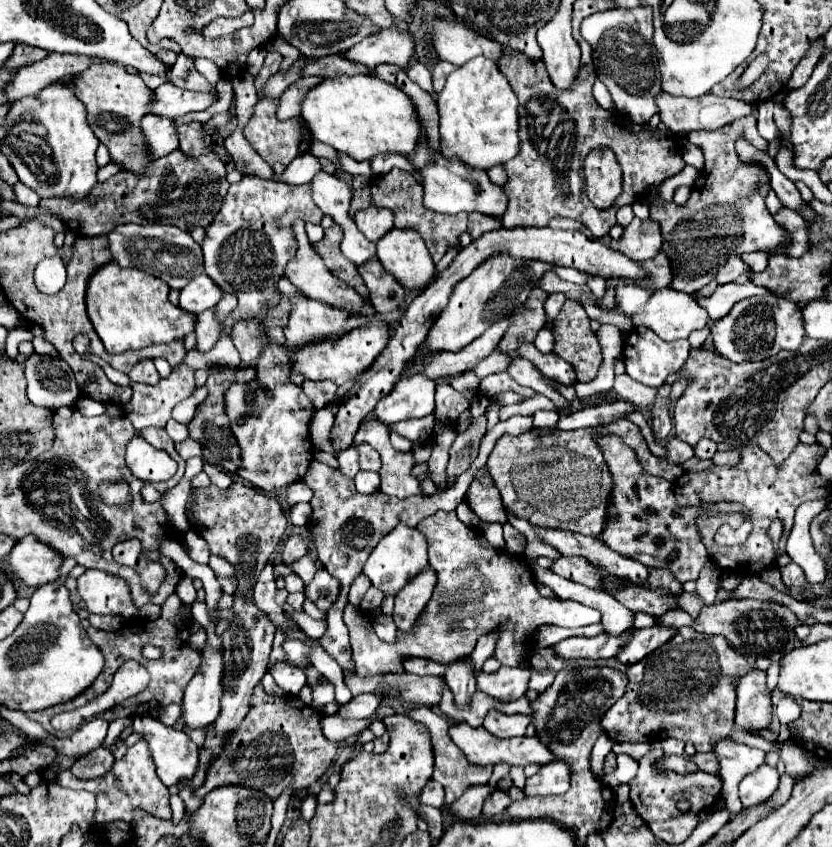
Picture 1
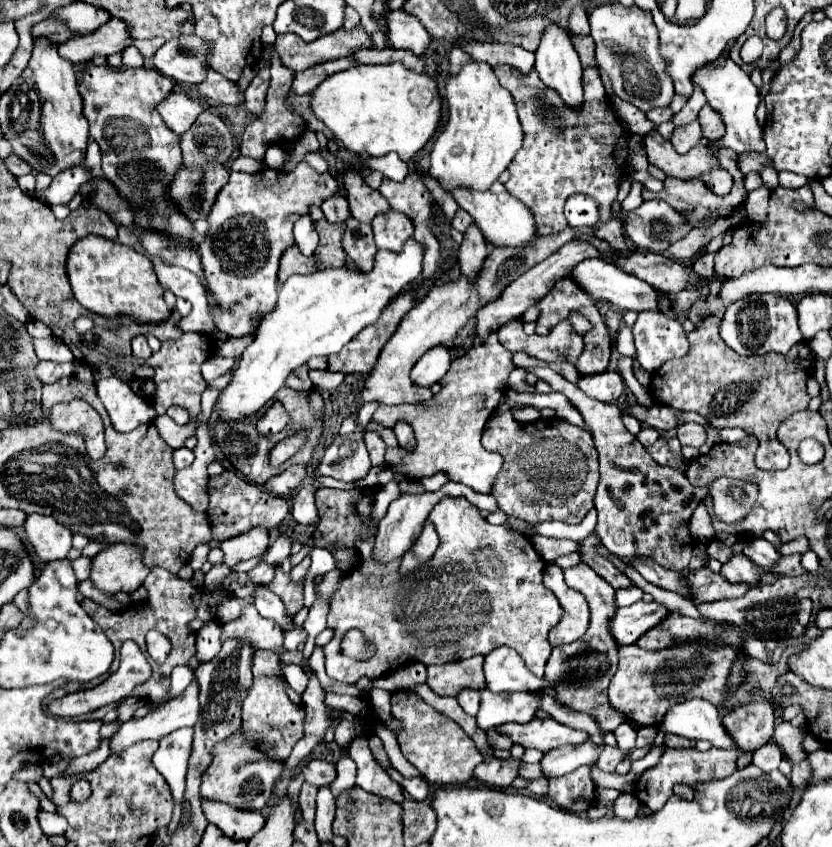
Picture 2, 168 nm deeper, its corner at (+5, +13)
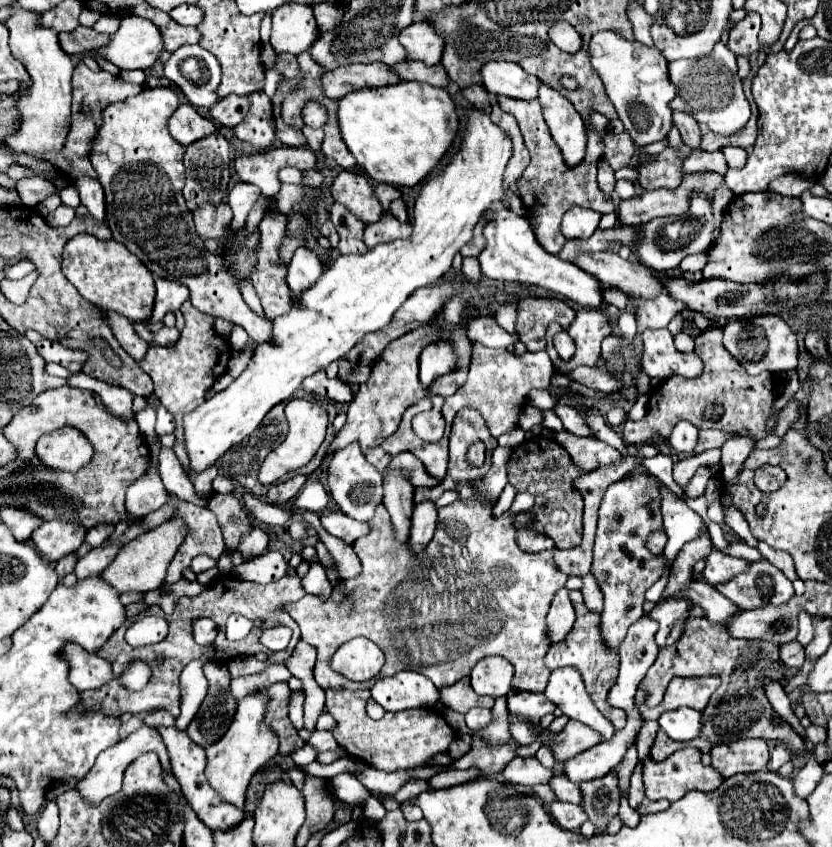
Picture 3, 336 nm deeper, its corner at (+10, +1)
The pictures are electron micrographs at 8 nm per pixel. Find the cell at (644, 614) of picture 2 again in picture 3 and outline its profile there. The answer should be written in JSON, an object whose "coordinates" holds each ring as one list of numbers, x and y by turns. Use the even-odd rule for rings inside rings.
{"coordinates":[[671,598,671,600,659,602,653,608,653,612,649,612,649,616,659,622,659,632,655,636,657,644,659,646,671,646,683,634,683,626,679,626,679,622,687,616,687,600]]}

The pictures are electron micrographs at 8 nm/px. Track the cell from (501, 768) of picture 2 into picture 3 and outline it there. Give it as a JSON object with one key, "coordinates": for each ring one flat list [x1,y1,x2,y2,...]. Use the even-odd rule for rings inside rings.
{"coordinates":[[535,756,533,758,515,758,509,762,503,772,505,782,515,786,535,786,535,784,547,784,553,778,553,770,545,768]]}

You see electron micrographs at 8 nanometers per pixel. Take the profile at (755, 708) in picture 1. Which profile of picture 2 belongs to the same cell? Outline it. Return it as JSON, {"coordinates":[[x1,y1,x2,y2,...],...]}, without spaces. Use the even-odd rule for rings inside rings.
{"coordinates":[[754,686,750,692,750,702,736,706,722,718,722,724,734,738,738,750,754,752,772,738,776,726,774,706,764,698,764,692]]}

